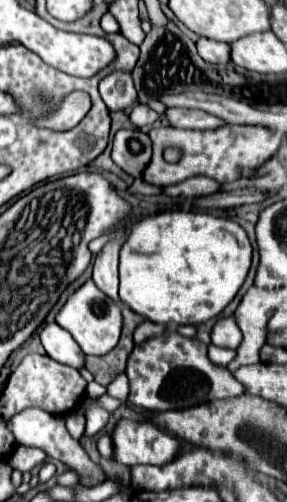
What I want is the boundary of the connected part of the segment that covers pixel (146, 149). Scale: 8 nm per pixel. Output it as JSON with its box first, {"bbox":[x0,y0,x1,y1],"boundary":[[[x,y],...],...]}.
{"bbox":[112,129,152,177],"boundary":[[[120,129],[114,135],[112,159],[132,177],[140,177],[146,165],[150,163],[152,147],[146,133],[140,129]]]}

